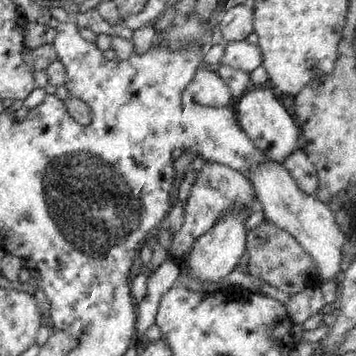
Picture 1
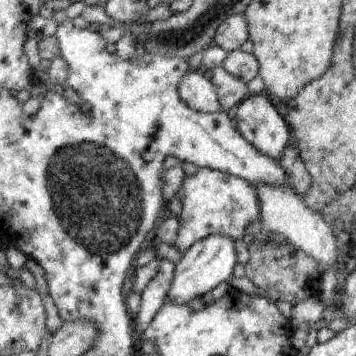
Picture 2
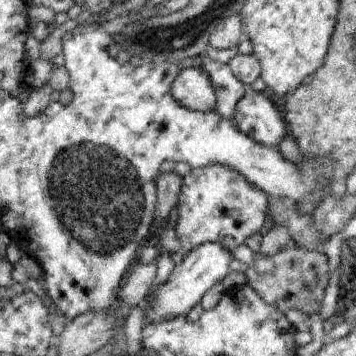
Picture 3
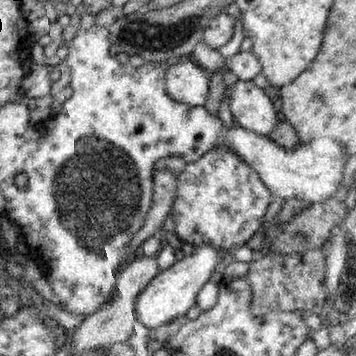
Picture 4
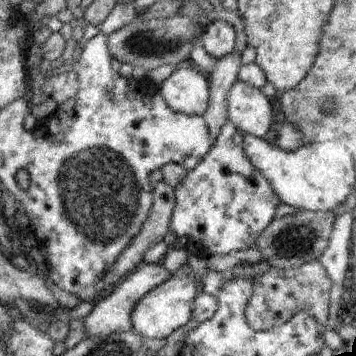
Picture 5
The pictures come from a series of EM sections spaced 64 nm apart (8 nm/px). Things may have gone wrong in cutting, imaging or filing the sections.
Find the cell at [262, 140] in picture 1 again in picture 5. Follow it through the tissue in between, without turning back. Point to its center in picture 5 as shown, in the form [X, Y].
[251, 114]

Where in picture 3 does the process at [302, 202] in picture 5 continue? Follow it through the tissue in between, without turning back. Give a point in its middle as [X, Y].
[76, 188]

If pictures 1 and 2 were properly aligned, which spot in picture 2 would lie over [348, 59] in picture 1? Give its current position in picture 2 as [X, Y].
[344, 65]

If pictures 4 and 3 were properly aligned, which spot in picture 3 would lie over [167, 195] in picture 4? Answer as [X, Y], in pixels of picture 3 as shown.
[168, 202]

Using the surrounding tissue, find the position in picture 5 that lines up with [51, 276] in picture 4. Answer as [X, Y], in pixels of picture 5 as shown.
[50, 269]

